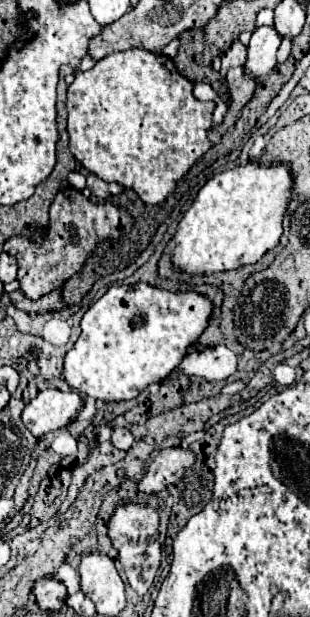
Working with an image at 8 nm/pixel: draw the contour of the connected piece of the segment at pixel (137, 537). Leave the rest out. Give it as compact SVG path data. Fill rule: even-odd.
M120 501L116 511L110 517L108 529L110 529L108 531L110 541L120 553L120 563L122 563L122 569L126 573L130 587L138 595L146 595L154 583L154 575L160 567L160 557L162 557L162 549L158 543L158 513L150 509L148 505Z

